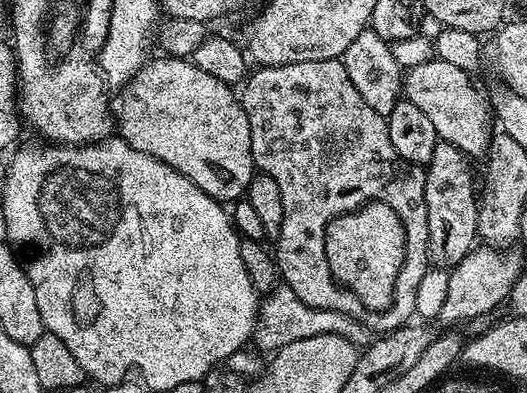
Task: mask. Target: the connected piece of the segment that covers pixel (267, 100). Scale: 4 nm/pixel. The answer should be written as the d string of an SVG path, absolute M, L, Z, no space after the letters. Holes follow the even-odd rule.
M341 59L295 61L295 65L258 66L256 70L254 75L252 72L244 80L239 98L244 110L249 107L246 111L247 121L253 119L251 135L261 135L261 139L257 139L261 147L257 147L256 159L261 159L261 163L269 167L265 174L277 171L275 185L279 185L279 193L283 193L283 229L275 237L275 258L284 286L293 290L299 301L315 309L335 309L335 313L347 313L347 317L359 321L373 333L388 333L406 326L415 315L415 293L419 290L419 281L423 281L423 273L431 263L427 237L425 167L399 157L395 145L391 145L386 116L375 113L375 109L371 109L371 105L367 105L367 101L359 97L355 85L351 85L351 77L347 77L347 69ZM301 127L313 127L309 143L313 143L313 147L317 147L317 151L321 151L325 159L313 159L313 163L309 163L309 171L285 171L285 155L297 155L297 143L305 143L305 131L301 131ZM373 205L387 207L395 215L399 225L409 229L409 251L405 269L399 277L395 307L389 311L385 321L373 319L373 324L369 326L367 319L363 321L363 317L357 315L357 301L351 295L339 291L335 285L331 285L321 247L321 225L325 223L325 217L345 219L369 211L369 207Z

